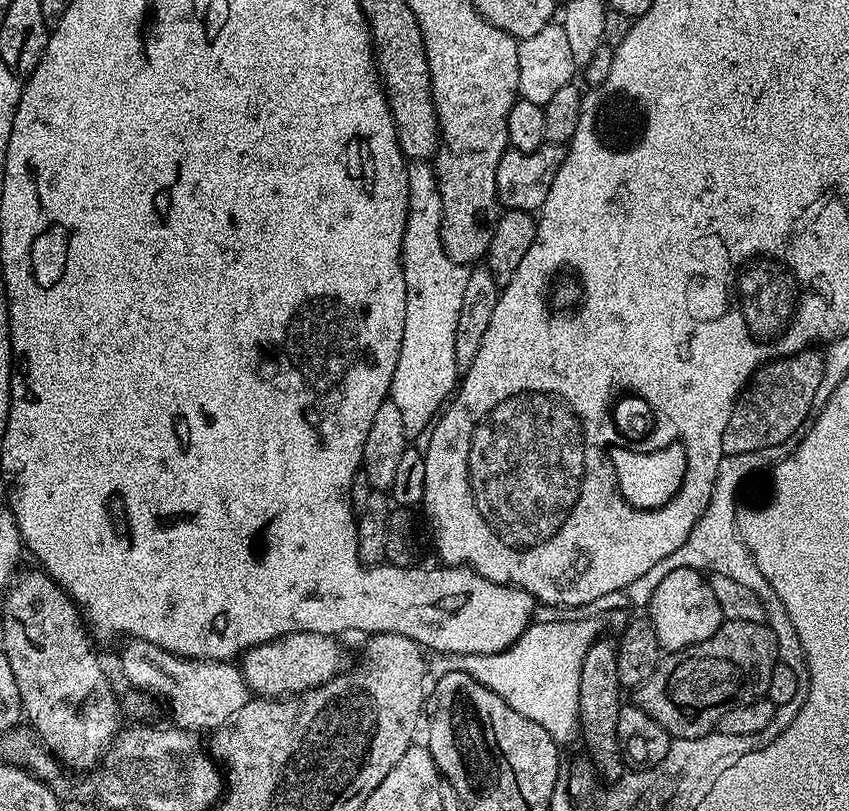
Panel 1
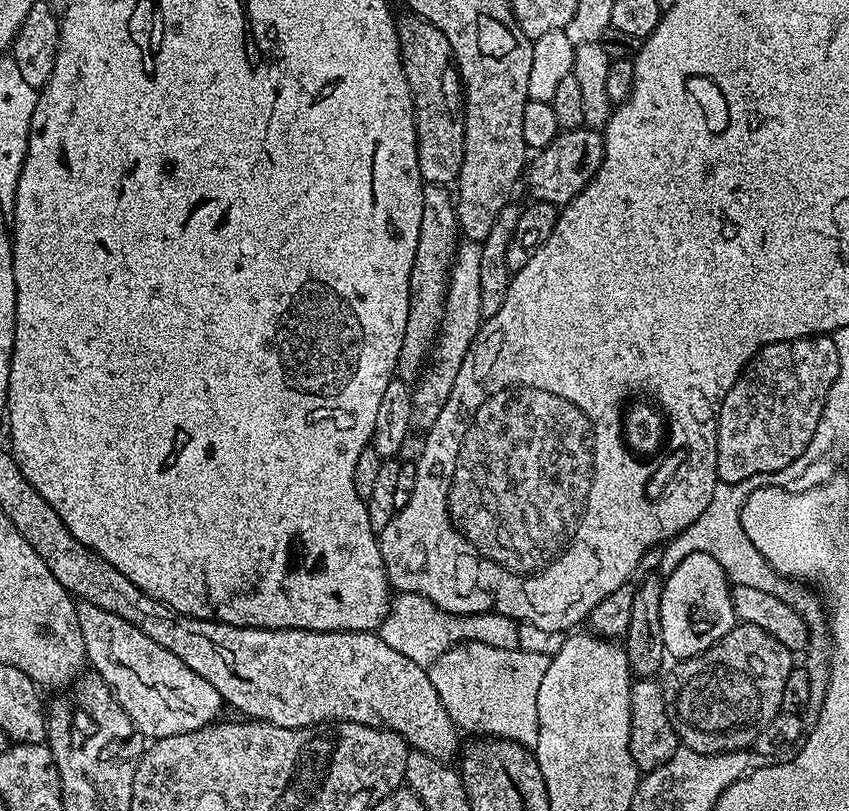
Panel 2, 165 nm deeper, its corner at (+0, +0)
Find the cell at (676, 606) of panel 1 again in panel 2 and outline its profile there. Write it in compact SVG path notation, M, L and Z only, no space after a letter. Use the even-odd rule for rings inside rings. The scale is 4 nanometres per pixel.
M695 552L672 572L663 577L664 589L662 606L662 642L664 651L676 660L685 660L702 654L714 646L737 623L732 605L732 589L728 575L710 558L710 554Z

